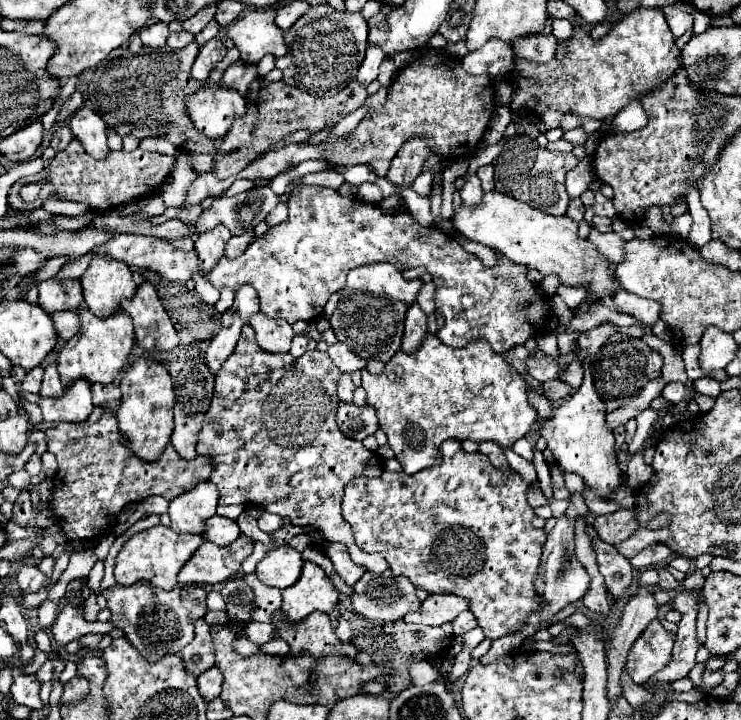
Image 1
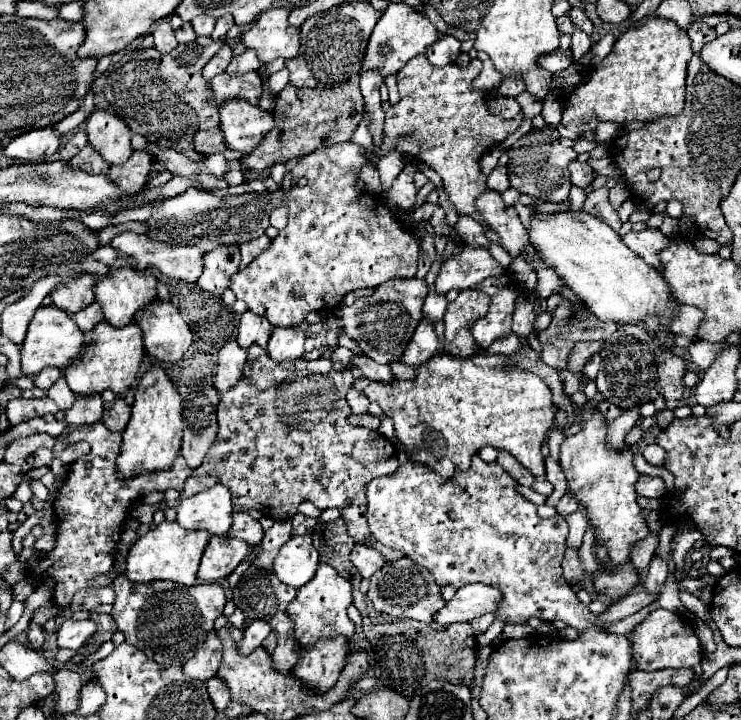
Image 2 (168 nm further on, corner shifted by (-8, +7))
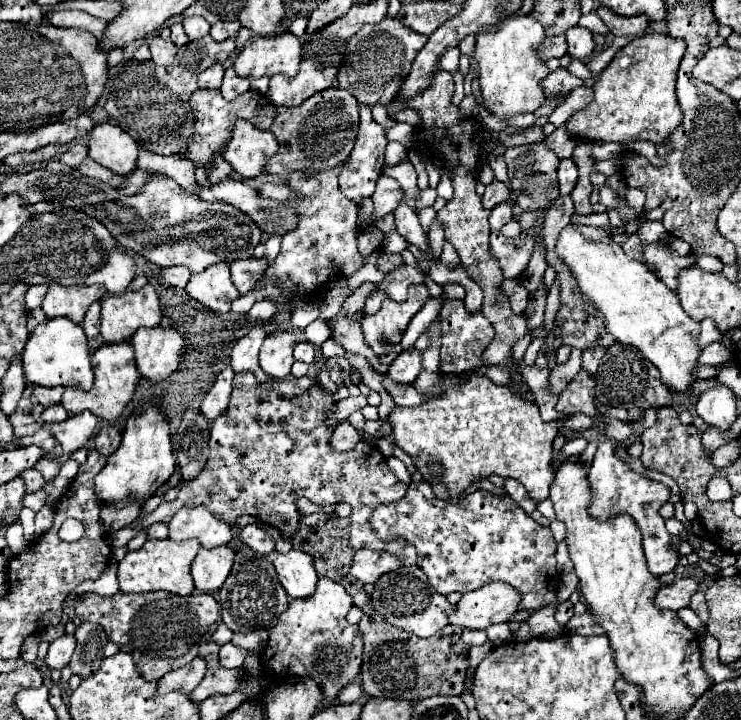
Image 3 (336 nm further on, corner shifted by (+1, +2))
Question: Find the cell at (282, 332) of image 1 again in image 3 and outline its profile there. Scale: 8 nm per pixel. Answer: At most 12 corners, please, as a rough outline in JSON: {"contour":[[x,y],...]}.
{"contour":[[267,335],[259,351],[261,369],[275,379],[289,375],[295,335]]}

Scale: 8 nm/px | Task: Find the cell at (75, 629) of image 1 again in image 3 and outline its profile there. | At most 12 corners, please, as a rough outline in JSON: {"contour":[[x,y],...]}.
{"contour":[[57,637],[47,651],[49,669],[61,669],[69,663],[75,637]]}

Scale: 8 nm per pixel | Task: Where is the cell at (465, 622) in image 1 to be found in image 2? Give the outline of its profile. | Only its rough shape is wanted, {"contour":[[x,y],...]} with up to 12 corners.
{"contour":[[494,614],[472,620],[474,634],[480,636],[494,622]]}

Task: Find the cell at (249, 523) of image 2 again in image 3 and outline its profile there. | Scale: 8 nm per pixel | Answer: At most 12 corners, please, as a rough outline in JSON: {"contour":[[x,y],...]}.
{"contour":[[257,525],[239,529],[237,539],[261,555],[275,541]]}

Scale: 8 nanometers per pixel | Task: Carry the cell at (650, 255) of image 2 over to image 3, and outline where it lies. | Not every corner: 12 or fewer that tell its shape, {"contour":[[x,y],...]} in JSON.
{"contour":[[667,243],[643,245],[645,265],[669,289],[677,287],[683,267],[693,255],[681,257]]}

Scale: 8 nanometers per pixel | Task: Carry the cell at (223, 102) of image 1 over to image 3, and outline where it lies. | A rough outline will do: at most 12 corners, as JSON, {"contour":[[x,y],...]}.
{"contour":[[237,121],[223,159],[255,177],[279,145],[271,131]]}

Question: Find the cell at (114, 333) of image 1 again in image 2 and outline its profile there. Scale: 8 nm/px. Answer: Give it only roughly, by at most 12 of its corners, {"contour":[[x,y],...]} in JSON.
{"contour":[[134,322],[94,328],[90,360],[64,370],[70,390],[124,396],[144,358]]}

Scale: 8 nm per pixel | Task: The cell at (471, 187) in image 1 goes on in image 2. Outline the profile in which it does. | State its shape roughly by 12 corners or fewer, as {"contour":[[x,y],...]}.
{"contour":[[486,190],[478,212],[502,238],[512,258],[522,256],[530,238],[518,212],[502,194]]}

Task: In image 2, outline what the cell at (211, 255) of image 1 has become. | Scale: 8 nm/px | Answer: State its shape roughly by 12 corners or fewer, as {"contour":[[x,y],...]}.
{"contour":[[240,248],[204,254],[198,286],[222,296],[240,266]]}

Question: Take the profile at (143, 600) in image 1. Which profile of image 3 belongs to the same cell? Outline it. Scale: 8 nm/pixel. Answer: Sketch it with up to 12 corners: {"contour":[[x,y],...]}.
{"contour":[[89,593],[75,611],[147,681],[193,661],[211,593]]}

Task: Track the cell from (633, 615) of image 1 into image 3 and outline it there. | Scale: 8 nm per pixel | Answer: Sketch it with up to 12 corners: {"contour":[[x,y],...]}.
{"contour":[[599,443],[589,513],[631,515],[643,533],[649,571],[673,571],[677,553],[657,513],[669,487],[633,473]]}

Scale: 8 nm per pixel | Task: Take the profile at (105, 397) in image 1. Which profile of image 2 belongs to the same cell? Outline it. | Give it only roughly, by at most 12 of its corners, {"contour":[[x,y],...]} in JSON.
{"contour":[[102,392],[102,424],[122,432],[130,420],[124,398]]}

